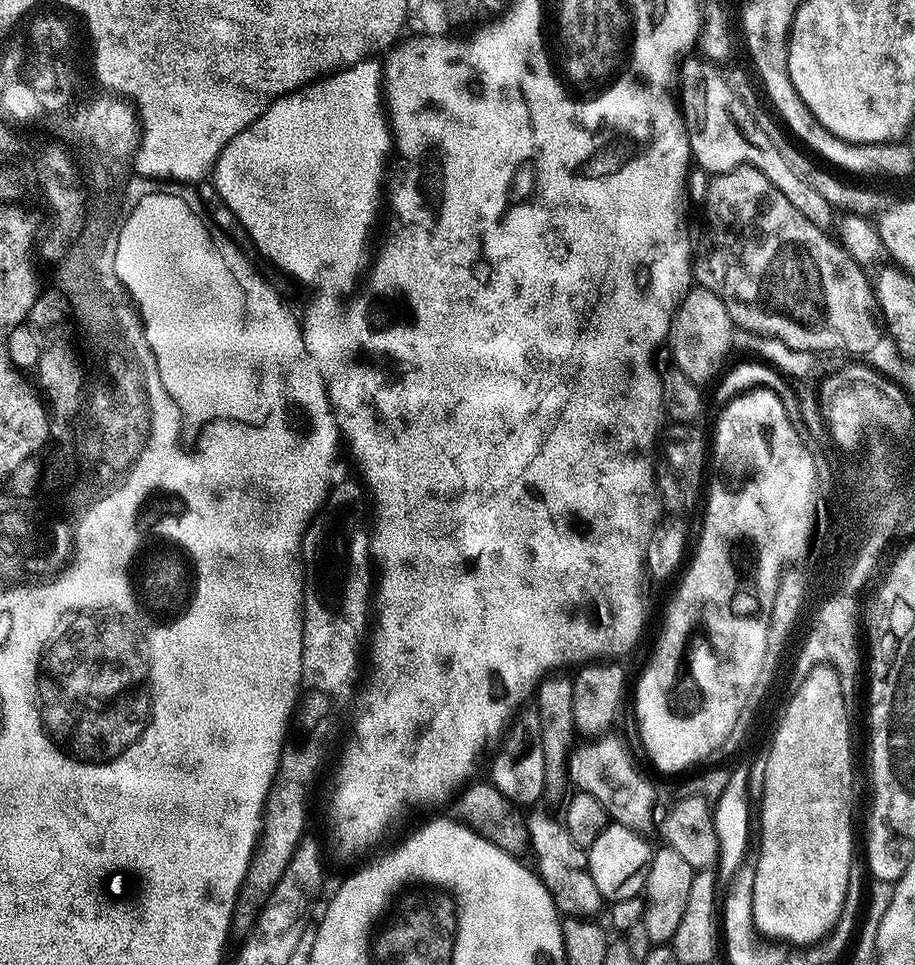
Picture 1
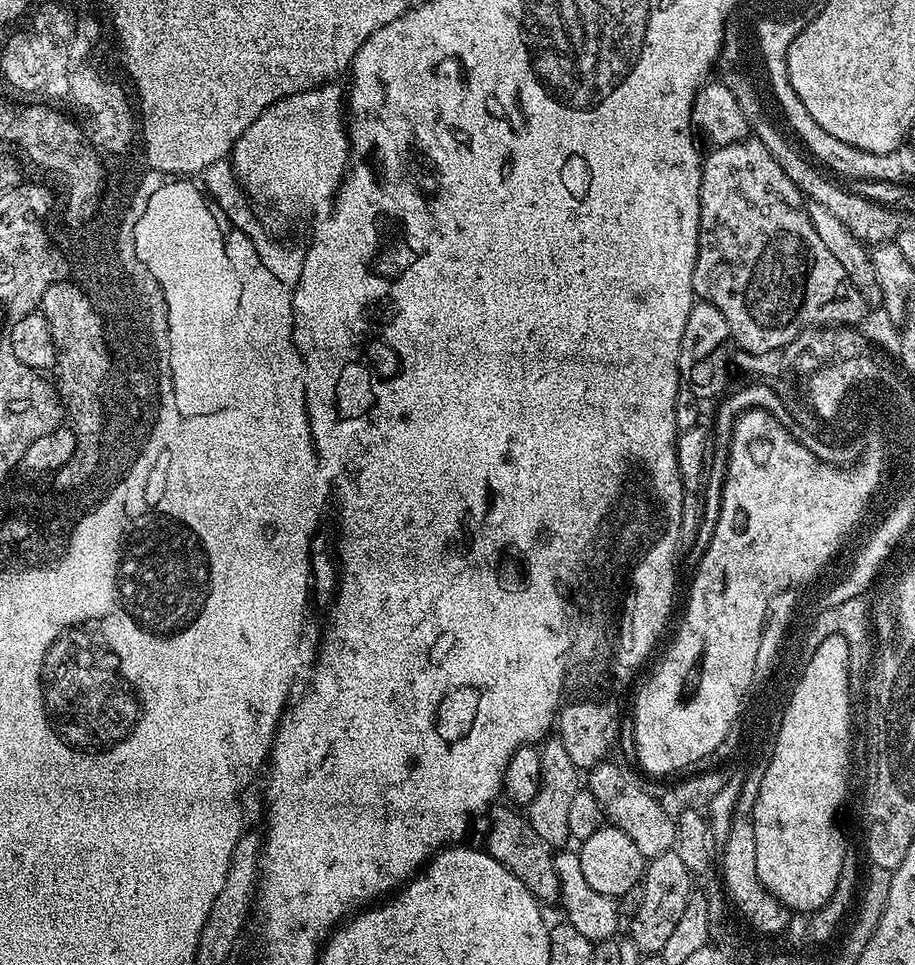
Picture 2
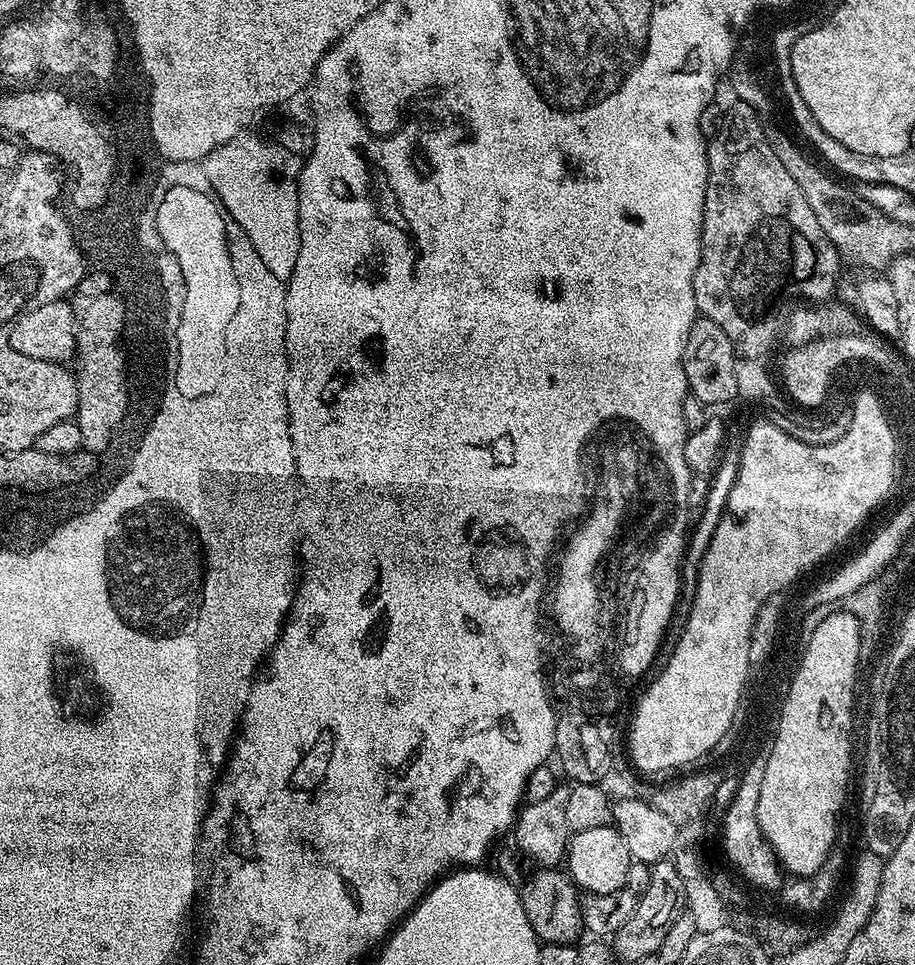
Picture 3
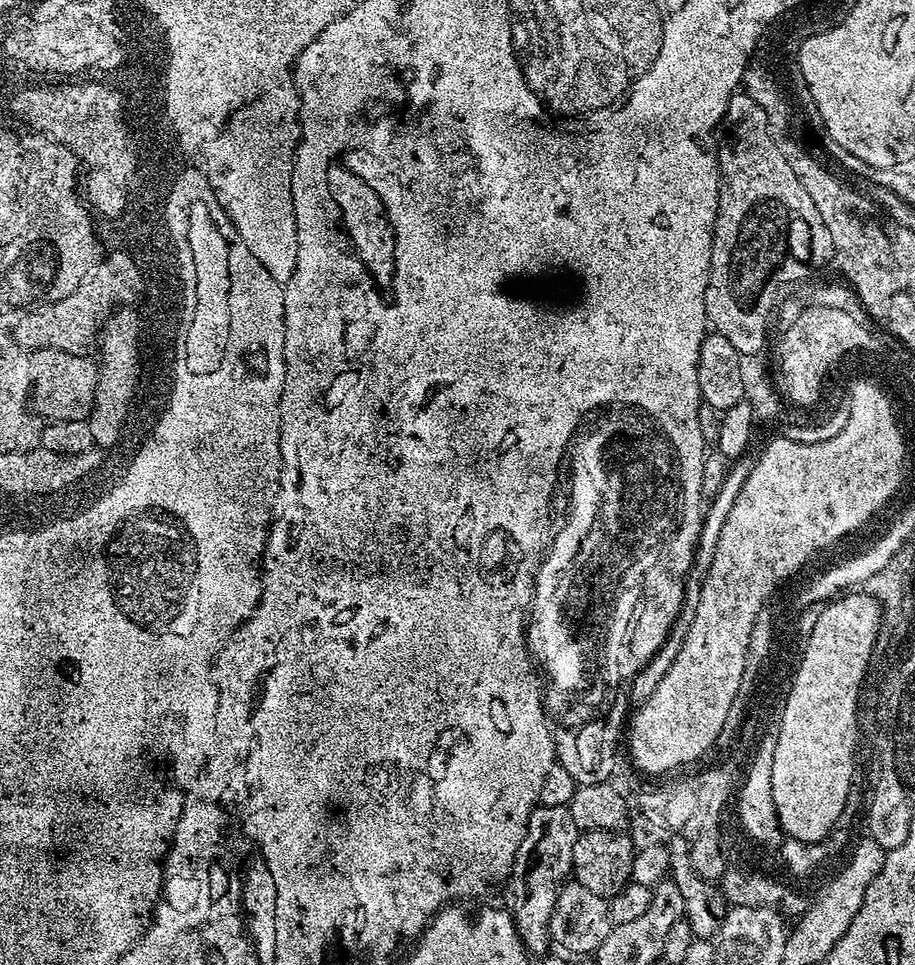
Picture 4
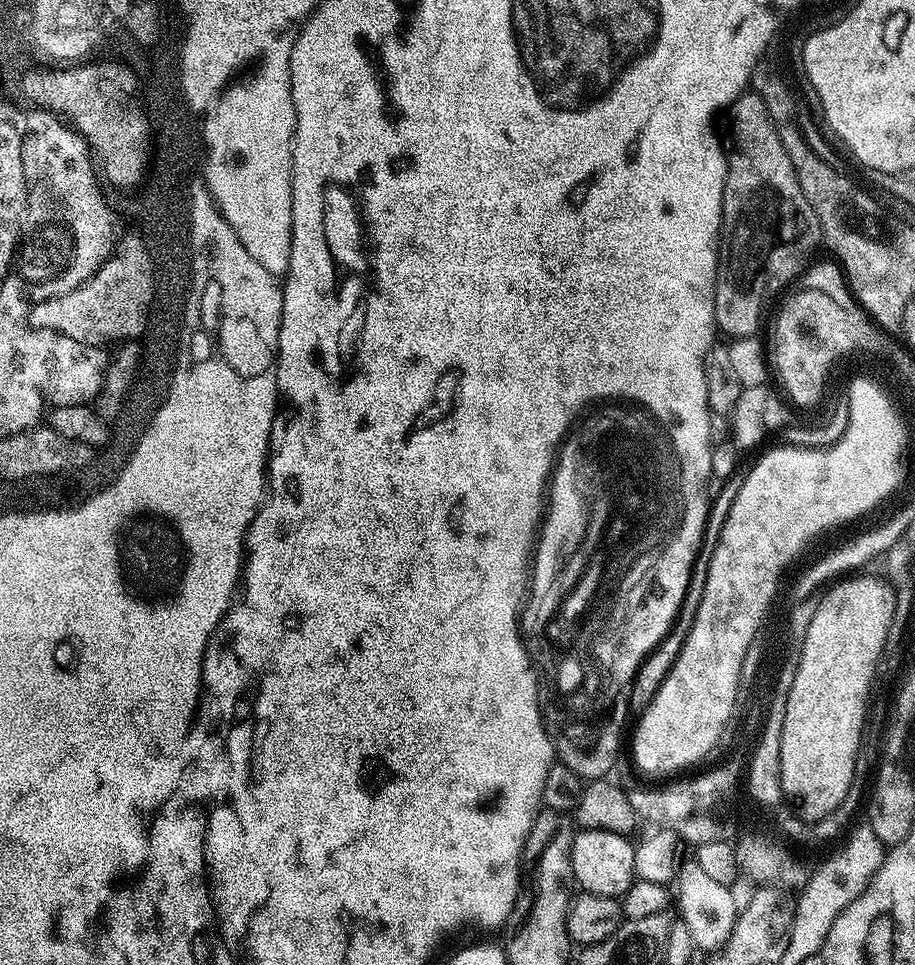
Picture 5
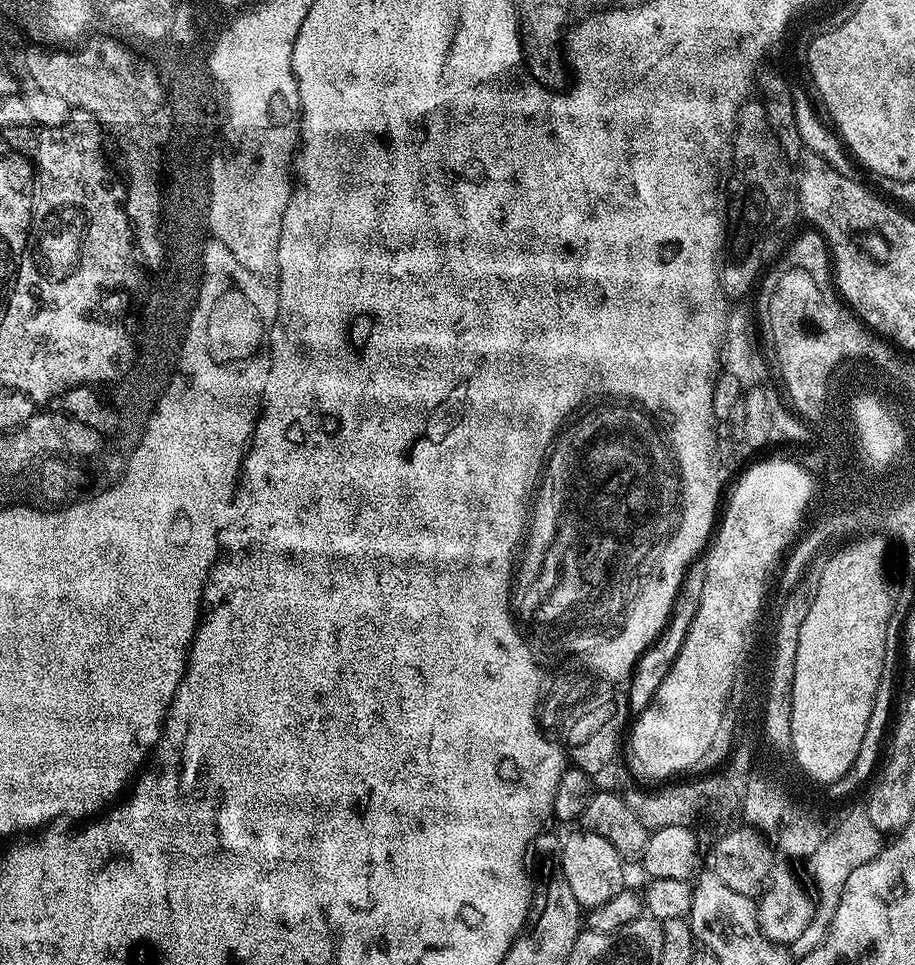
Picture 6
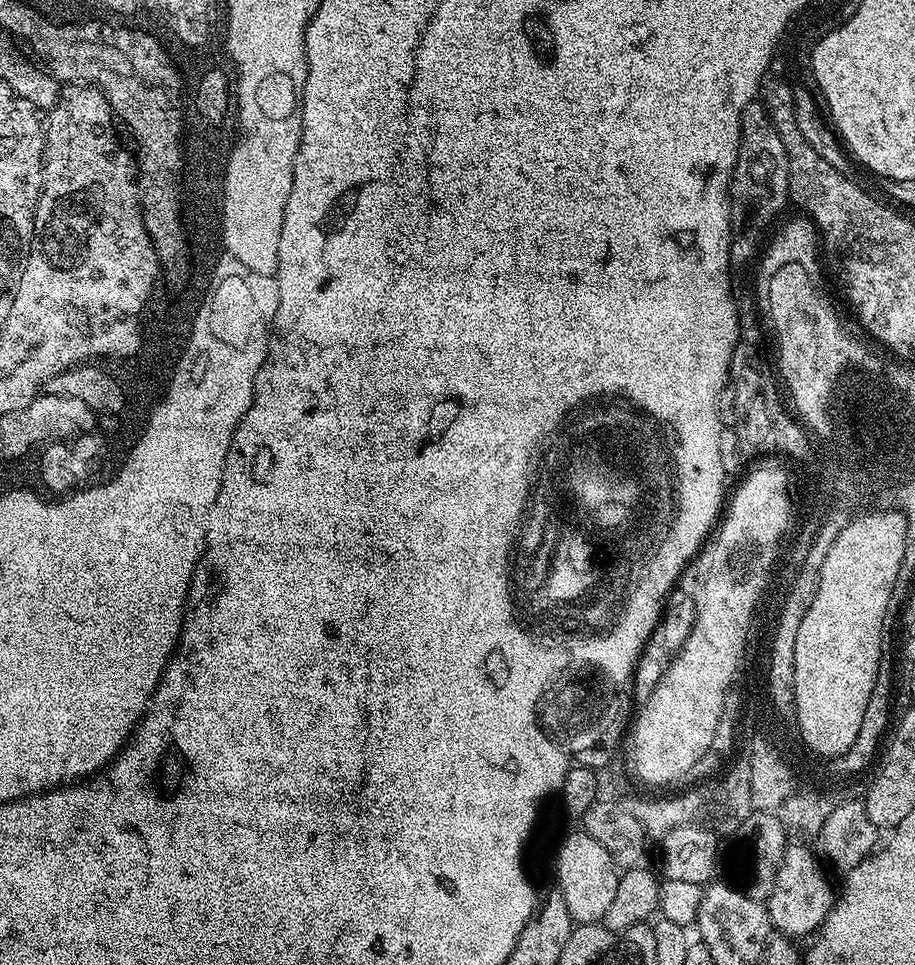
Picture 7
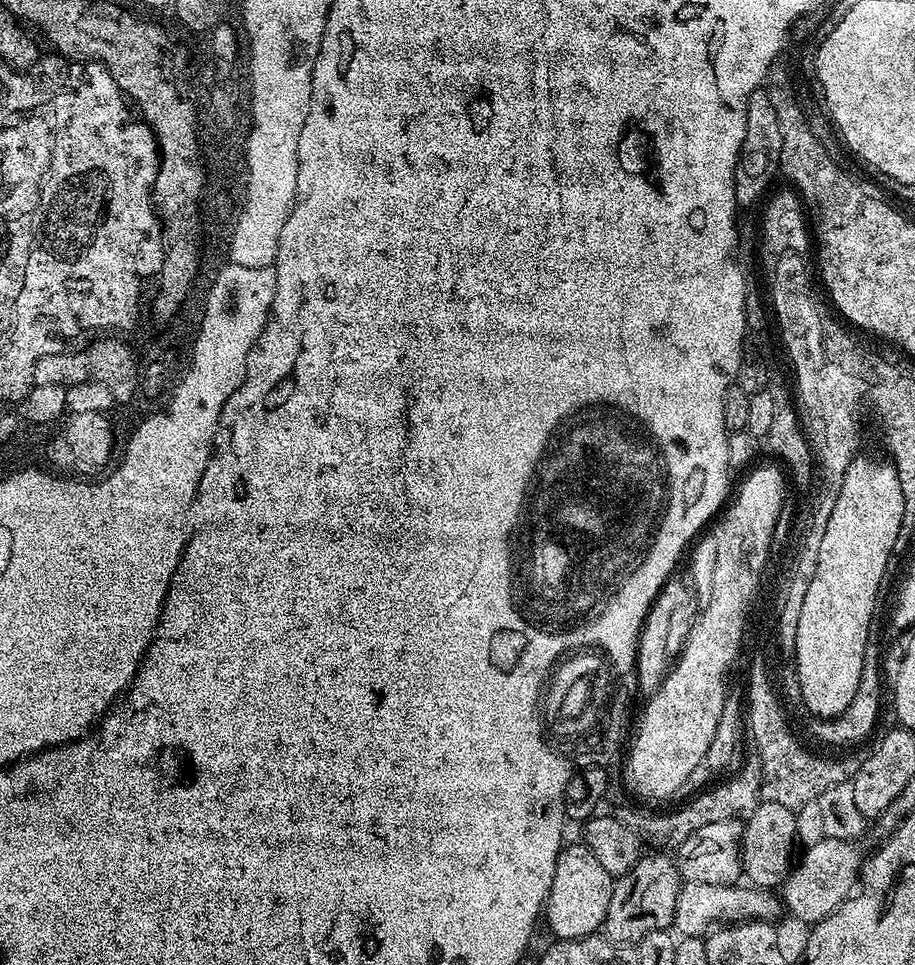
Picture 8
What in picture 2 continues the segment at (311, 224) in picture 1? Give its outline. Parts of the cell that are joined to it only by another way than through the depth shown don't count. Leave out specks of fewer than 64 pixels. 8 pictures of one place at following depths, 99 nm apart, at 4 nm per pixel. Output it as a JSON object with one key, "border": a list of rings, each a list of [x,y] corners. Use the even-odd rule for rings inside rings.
{"border":[[[329,82],[293,96],[276,100],[238,138],[232,147],[230,163],[236,183],[256,207],[255,215],[269,229],[288,228],[292,220],[307,214],[319,204],[327,205],[335,197],[347,171],[350,145],[346,127],[346,96],[339,83]]]}

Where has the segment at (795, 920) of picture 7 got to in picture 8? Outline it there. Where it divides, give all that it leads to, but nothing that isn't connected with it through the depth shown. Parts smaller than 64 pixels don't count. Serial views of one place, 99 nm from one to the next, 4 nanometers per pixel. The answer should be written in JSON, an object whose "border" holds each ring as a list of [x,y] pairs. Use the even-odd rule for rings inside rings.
{"border":[[[827,834],[821,837],[821,840],[814,841],[801,856],[799,853],[794,867],[782,881],[783,907],[805,926],[824,920],[839,904],[843,904],[852,895],[866,859],[865,853],[860,853],[859,843],[839,840]]]}

